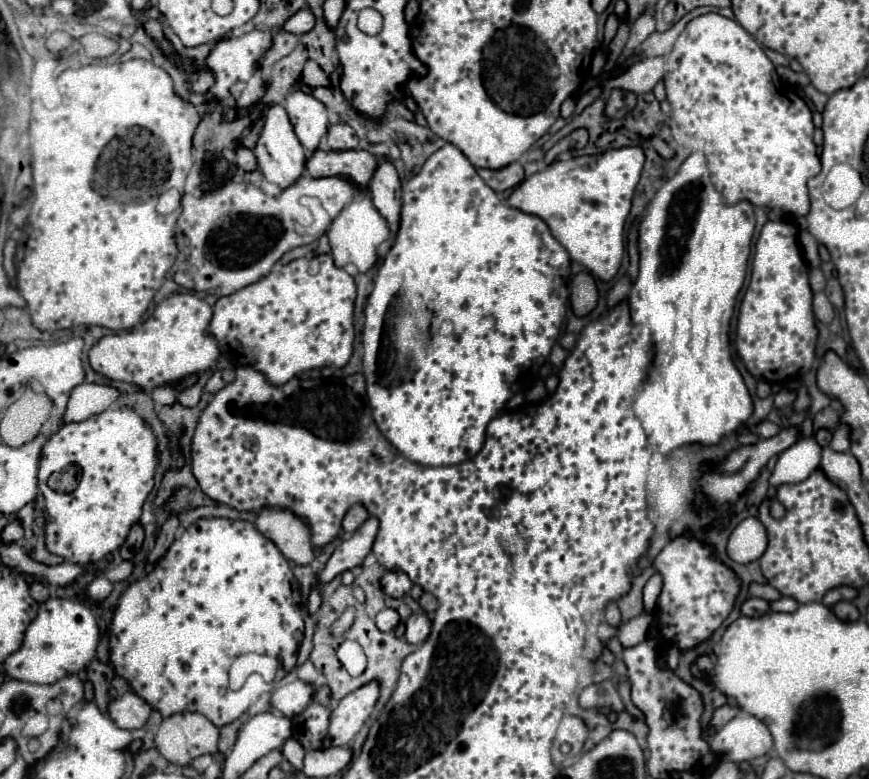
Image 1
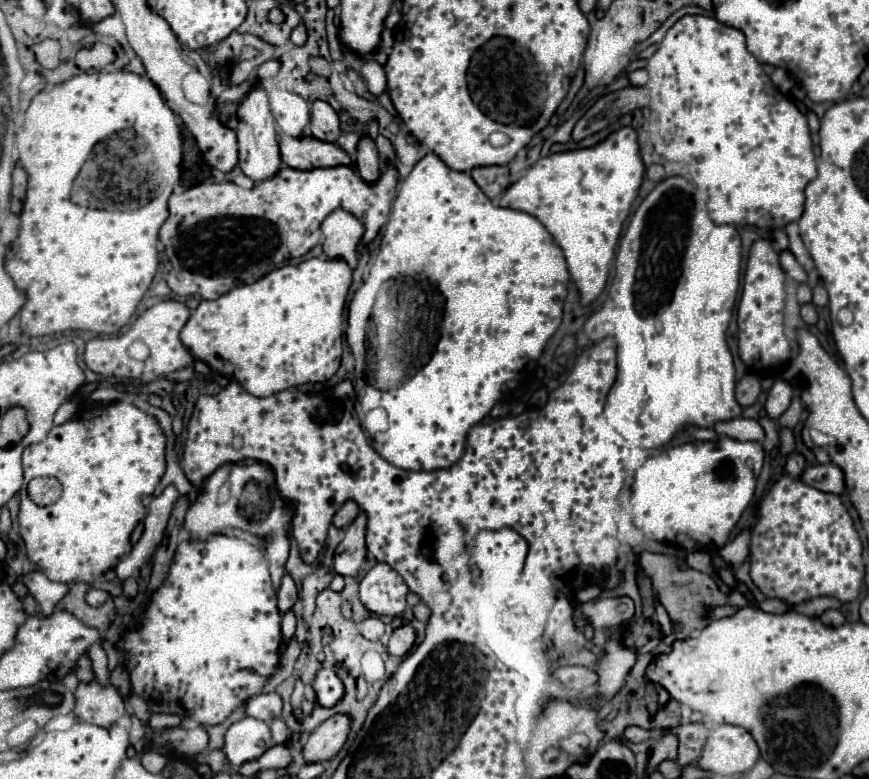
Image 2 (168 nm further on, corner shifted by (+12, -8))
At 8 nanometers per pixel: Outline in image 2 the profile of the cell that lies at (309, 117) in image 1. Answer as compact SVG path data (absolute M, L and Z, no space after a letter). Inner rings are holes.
M274 90L268 92L268 98L274 120L280 126L280 130L292 138L304 136L310 118L310 106L306 104L306 100L302 100L298 94L292 92L274 92Z

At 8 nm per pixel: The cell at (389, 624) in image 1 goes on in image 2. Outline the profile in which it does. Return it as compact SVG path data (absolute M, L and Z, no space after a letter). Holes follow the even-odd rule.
M368 616L362 622L362 636L368 640L378 640L384 634L384 622L378 616Z

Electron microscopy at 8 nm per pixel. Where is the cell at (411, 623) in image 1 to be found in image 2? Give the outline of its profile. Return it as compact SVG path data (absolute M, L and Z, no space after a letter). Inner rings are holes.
M410 624L406 626L400 626L392 632L390 636L390 642L388 642L388 652L394 654L394 656L406 656L410 652L410 648L414 646L414 640L416 640L416 632Z

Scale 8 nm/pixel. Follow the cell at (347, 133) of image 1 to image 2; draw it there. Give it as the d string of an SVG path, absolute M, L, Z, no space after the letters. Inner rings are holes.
M320 100L312 104L310 130L312 130L312 136L316 140L332 142L332 144L338 142L338 138L340 138L340 120L338 120L338 114L332 110L330 104L320 102Z

